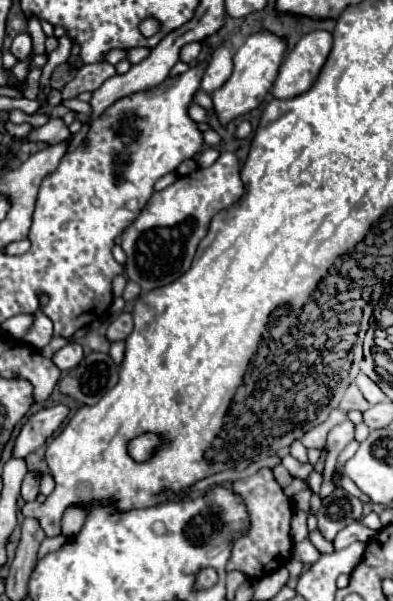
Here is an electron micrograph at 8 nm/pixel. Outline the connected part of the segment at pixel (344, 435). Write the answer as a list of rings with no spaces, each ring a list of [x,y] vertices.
[[[346,419],[340,425],[336,425],[330,431],[328,443],[326,443],[328,459],[326,459],[326,469],[324,469],[324,485],[320,489],[322,497],[326,497],[326,495],[330,495],[334,491],[334,487],[332,487],[332,473],[334,473],[334,467],[336,467],[336,457],[352,439],[354,439],[354,423],[350,419]]]

